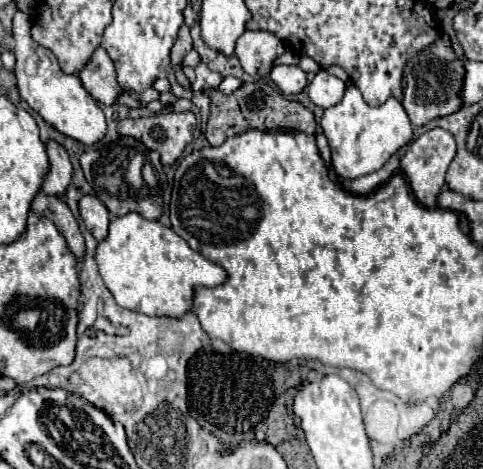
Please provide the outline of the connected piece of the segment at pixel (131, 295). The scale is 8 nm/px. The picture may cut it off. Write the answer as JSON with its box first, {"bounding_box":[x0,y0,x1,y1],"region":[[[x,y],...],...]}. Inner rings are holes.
{"bounding_box":[94,212,226,318],"region":[[[136,212],[110,220],[110,232],[104,242],[98,242],[94,258],[116,302],[146,316],[180,318],[192,306],[194,286],[212,288],[226,280],[224,268],[194,252],[172,228],[162,226],[158,220],[146,220]]]}

